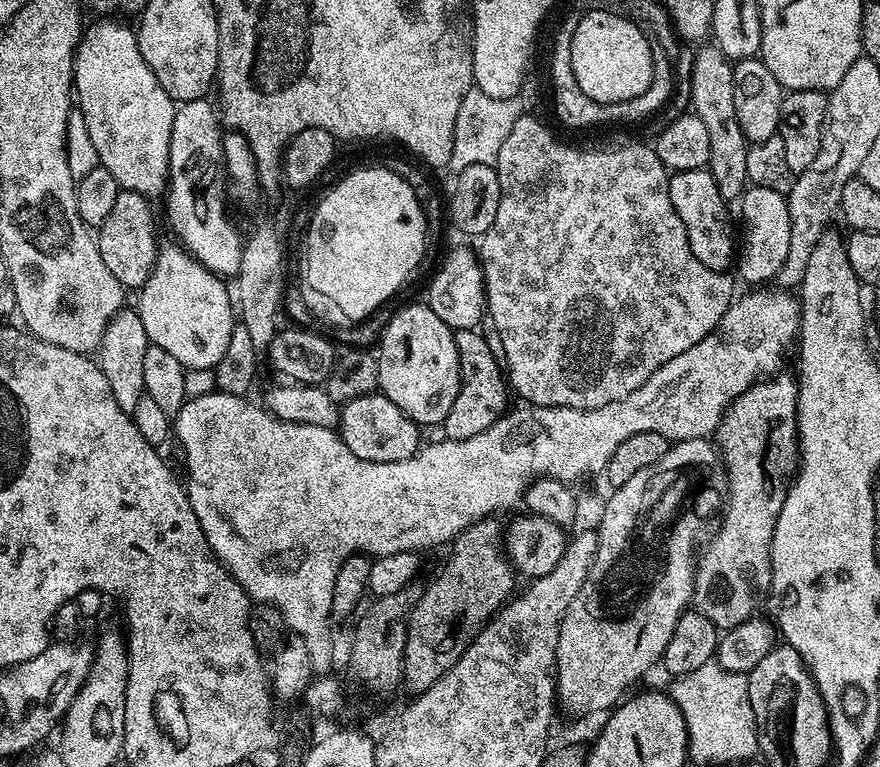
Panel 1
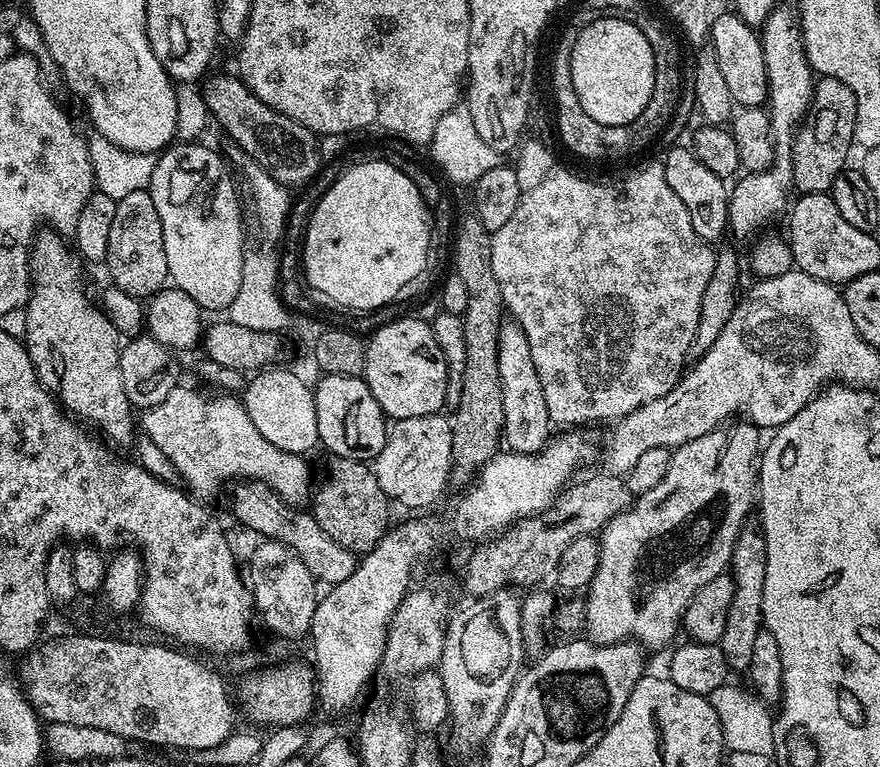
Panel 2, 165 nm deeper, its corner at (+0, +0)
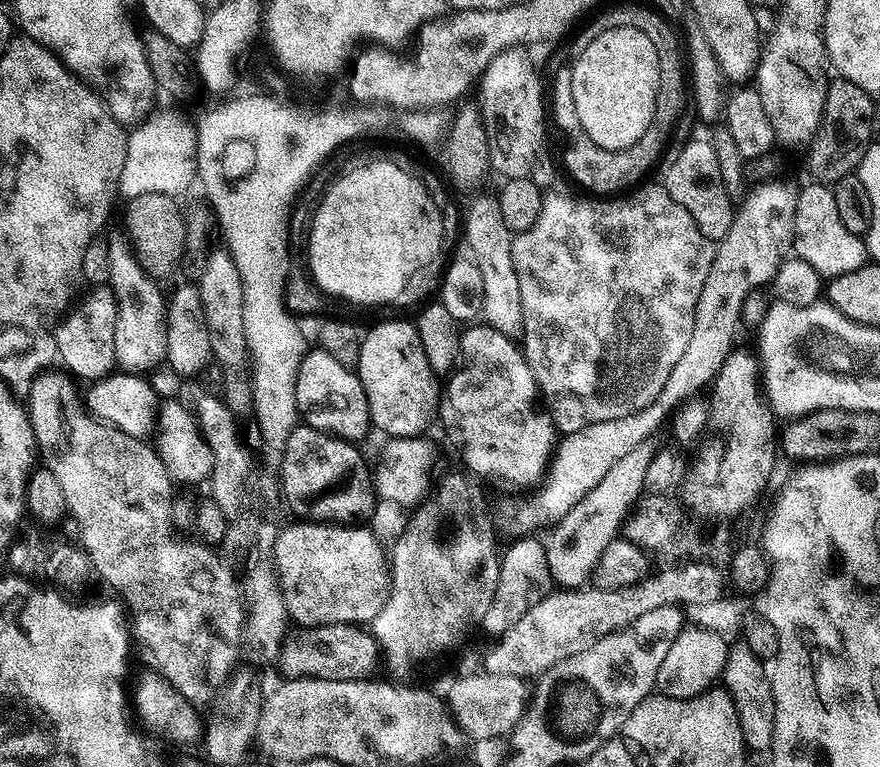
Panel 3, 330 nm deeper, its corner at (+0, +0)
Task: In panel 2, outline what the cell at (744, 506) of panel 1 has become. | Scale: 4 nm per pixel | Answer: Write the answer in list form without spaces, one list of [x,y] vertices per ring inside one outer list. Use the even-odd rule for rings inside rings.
[[[746,526],[738,534],[736,545],[732,551],[730,565],[732,581],[736,583],[734,602],[726,618],[726,630],[722,630],[722,638],[718,645],[724,660],[733,673],[747,673],[750,658],[754,654],[754,638],[762,631],[764,615],[762,614],[762,590],[766,582],[766,542],[759,527]]]

